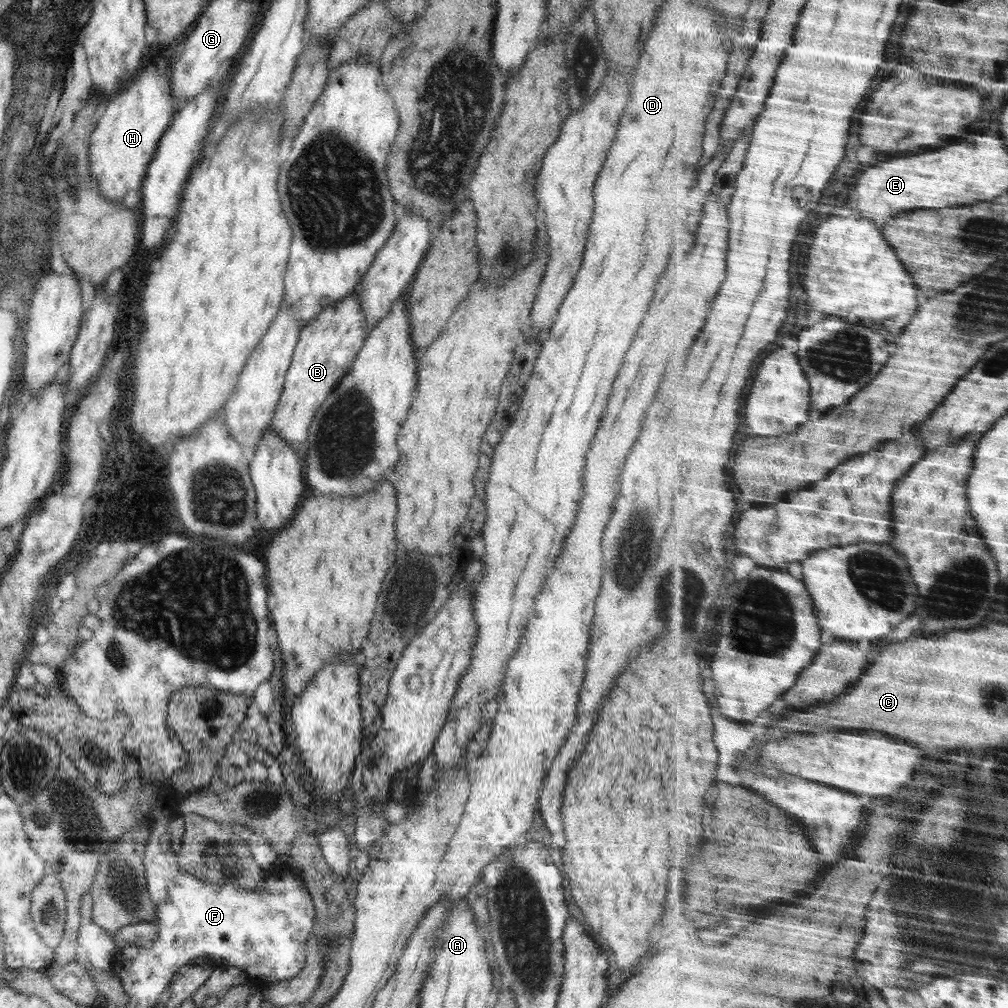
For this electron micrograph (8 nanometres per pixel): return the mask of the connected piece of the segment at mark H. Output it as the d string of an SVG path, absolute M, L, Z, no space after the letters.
M148 64L140 67L136 78L106 103L106 110L95 124L88 147L88 168L106 202L124 205L128 190L140 192L158 142L173 117L173 98L170 76L166 76L162 70L158 72L153 64Z

